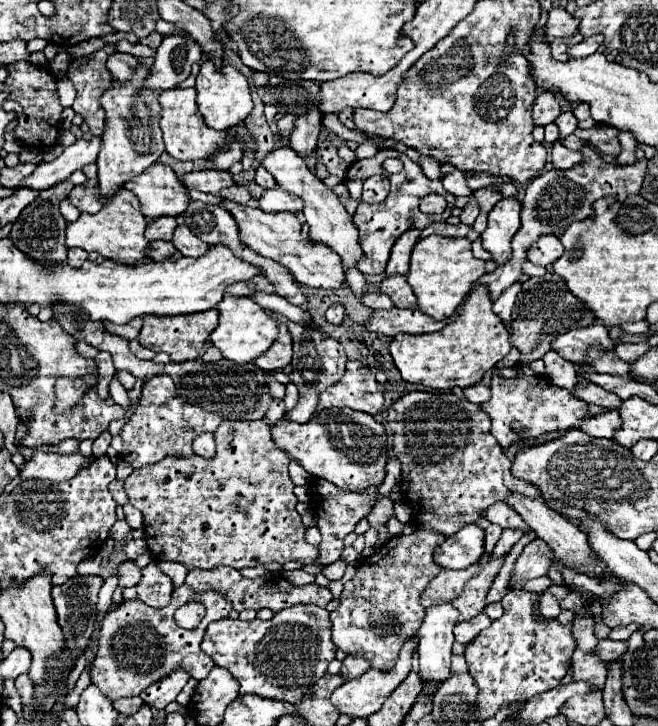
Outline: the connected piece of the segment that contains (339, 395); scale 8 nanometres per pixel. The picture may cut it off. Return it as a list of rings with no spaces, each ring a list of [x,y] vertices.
[[[348,360],[344,376],[324,392],[320,392],[320,402],[312,418],[324,408],[352,408],[380,418],[384,412],[384,396],[374,380],[374,374],[362,360]]]

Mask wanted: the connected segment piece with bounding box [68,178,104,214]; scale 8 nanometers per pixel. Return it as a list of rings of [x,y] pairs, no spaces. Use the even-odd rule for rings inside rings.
[[[94,178],[94,188],[88,186],[74,186],[68,200],[82,212],[98,212],[104,206],[104,200],[100,198],[98,192],[98,180]]]

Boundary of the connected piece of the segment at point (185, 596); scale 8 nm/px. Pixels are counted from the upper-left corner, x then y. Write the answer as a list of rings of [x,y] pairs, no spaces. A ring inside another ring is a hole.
[[[186,584],[174,588],[172,602],[160,610],[150,608],[140,600],[122,602],[116,610],[108,612],[108,616],[102,622],[100,648],[94,660],[94,670],[90,672],[92,684],[96,684],[110,700],[117,700],[122,697],[140,696],[144,688],[178,668],[184,668],[196,680],[204,680],[214,668],[214,662],[202,652],[200,642],[208,624],[226,618],[230,610],[230,602],[218,592],[208,590],[202,592],[202,596],[196,596]],[[190,600],[200,600],[206,606],[206,616],[202,618],[198,628],[184,630],[174,622],[174,612]]]

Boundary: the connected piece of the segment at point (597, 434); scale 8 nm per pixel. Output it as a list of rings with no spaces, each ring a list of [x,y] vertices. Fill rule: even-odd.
[[[604,410],[582,422],[580,430],[592,438],[612,438],[620,428],[620,416],[616,410]]]

